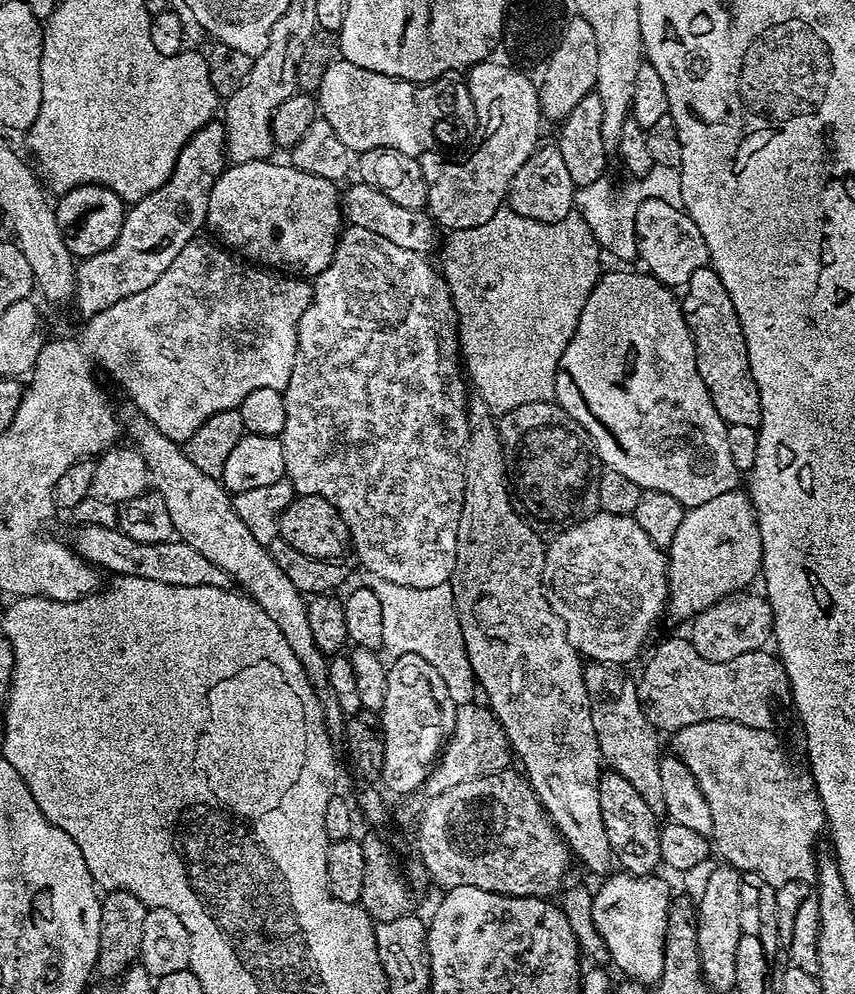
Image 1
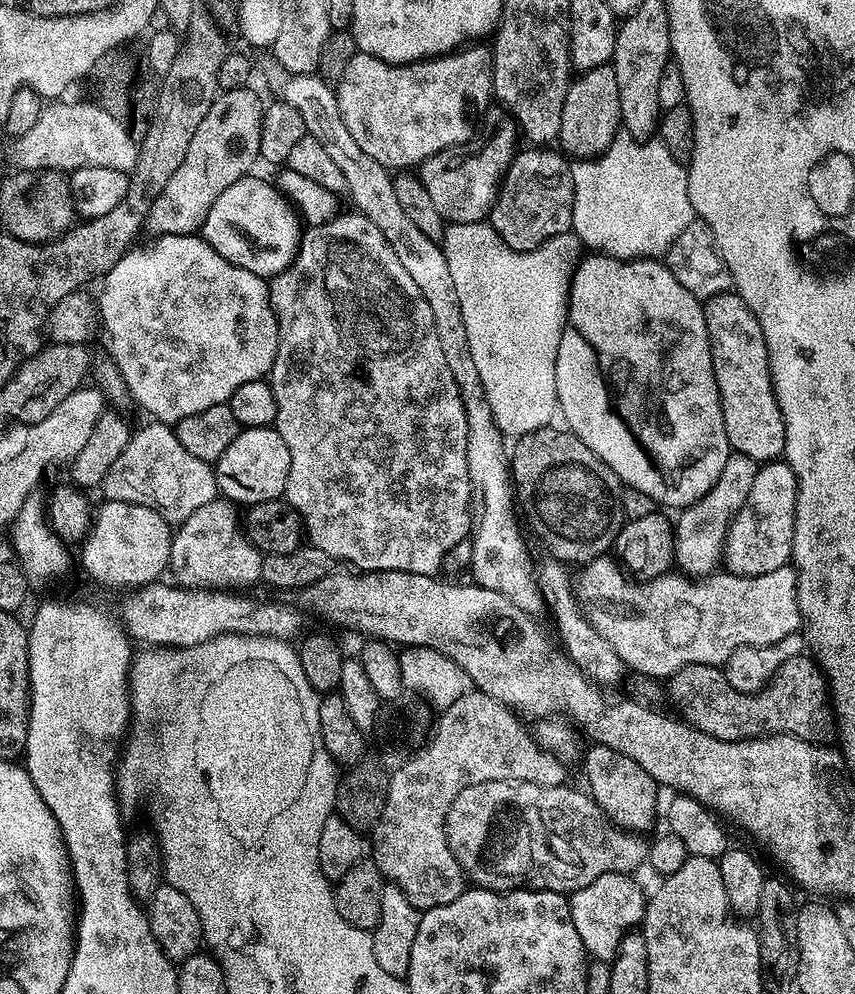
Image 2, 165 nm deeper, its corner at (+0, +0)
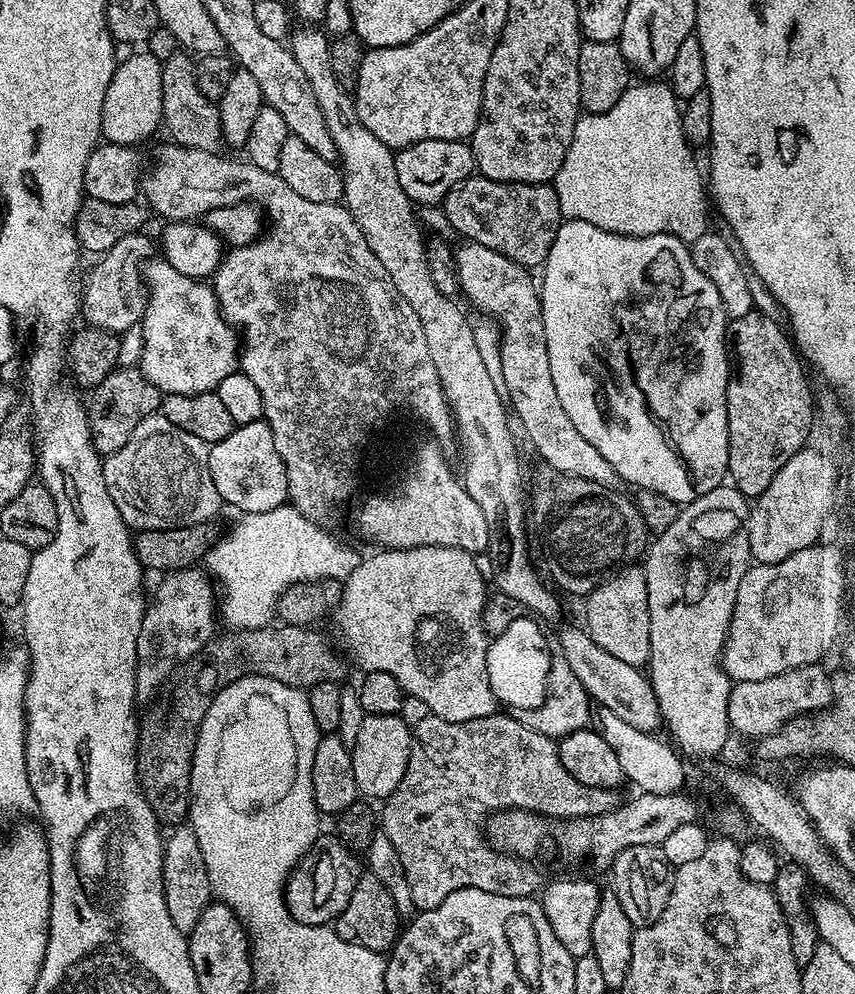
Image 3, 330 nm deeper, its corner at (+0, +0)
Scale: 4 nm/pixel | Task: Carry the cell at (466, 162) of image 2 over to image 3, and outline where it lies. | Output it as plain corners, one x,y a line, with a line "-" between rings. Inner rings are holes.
423,140
412,144
408,148
401,148
395,153
396,169
398,170
398,183
402,190
406,190
409,200
416,206
436,206
448,196
448,191
456,188
469,176
473,175
476,168
476,159
472,153
471,143
463,140

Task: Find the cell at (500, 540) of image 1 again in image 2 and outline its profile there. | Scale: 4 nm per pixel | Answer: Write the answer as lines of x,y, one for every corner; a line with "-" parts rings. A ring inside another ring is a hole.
476,410
468,414
467,422
466,458
472,483
471,507
474,509
474,527
470,532
472,576
476,579
473,581
486,590
498,590
498,594
510,598
510,602
523,612
536,614
542,608
540,586
534,564
532,568
528,544
516,525
518,508
514,503
509,445
498,430
493,415

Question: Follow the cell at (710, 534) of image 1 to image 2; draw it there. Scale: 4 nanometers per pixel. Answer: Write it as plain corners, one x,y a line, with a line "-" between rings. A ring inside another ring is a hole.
764,462
757,467
754,486
740,507
724,537
722,564
735,576
770,574
792,559
794,518
796,517
796,479
786,462

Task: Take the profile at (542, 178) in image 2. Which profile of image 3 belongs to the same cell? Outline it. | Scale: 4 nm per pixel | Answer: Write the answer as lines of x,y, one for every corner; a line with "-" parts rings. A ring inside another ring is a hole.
473,174
448,191
442,202
442,211
447,227
453,228
465,241
481,244
490,250
498,250
506,258
518,262
524,268
536,270
543,265
550,254
550,246
554,246
554,238
558,234
562,217
558,206
558,194
551,183
546,184
511,184
498,182
479,174

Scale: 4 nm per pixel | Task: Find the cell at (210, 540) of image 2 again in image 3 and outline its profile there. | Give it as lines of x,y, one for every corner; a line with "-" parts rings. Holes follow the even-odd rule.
199,567
177,568
167,573
156,588
156,597
144,609
142,630
138,634
136,655
136,699
151,702
173,672
189,659
198,656
205,643
212,639
218,624
218,596
207,571

